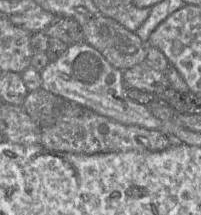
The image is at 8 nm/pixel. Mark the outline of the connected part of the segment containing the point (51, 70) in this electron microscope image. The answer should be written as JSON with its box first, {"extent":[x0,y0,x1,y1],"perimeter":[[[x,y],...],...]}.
{"extent":[40,44,170,136],"perimeter":[[[70,44],[55,61],[51,61],[40,71],[42,88],[71,103],[88,108],[124,125],[136,125],[157,130],[170,136],[164,124],[153,115],[147,105],[130,99],[126,94],[123,71],[112,66],[105,57],[89,44]]]}

